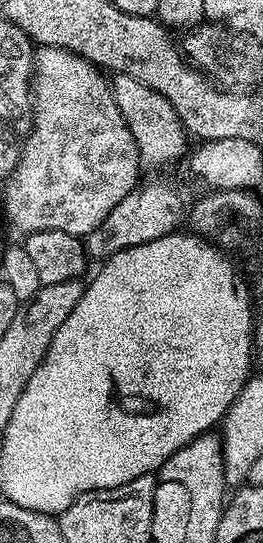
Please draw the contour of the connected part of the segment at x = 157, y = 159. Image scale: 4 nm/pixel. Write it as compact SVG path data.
M114 75L111 87L115 102L137 143L137 153L141 156L142 165L149 167L150 164L153 168L161 168L164 164L175 163L185 152L187 133L169 99L130 76Z

